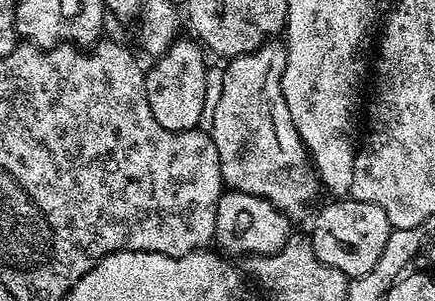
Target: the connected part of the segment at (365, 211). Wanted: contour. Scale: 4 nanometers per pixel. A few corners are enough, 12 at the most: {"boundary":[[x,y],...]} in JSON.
{"boundary":[[335,199],[309,230],[317,259],[373,271],[392,230],[373,203]]}

